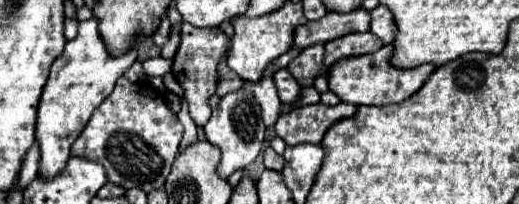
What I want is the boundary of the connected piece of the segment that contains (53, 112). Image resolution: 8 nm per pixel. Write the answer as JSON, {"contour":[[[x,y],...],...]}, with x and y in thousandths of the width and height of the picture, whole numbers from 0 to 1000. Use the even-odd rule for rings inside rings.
{"contour":[[[168,93],[152,113],[148,181],[129,201],[121,260],[98,319],[94,387],[75,485],[67,681],[79,730],[79,779],[75,779],[79,877],[94,887],[125,828],[141,691],[152,672],[152,652],[168,613],[175,554],[218,446],[222,397],[252,328],[260,289],[264,289],[264,240],[252,240],[249,260],[237,260],[233,279],[214,279],[206,260],[202,211],[191,181],[187,93]]]}

